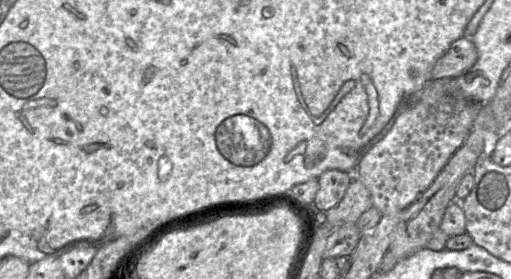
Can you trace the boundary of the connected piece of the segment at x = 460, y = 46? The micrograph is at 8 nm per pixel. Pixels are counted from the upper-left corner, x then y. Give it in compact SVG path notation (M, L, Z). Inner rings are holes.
M461 37L435 63L431 77L454 78L466 73L477 61L478 53L473 41Z

